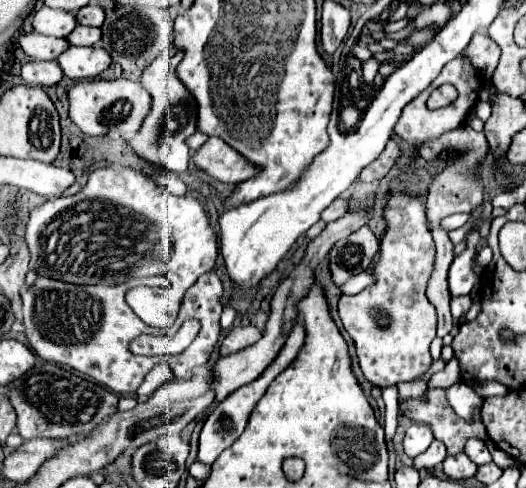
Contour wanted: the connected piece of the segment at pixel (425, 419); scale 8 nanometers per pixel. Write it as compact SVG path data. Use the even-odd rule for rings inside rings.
M440 387L428 389L426 397L402 399L402 403L400 403L400 413L402 413L402 417L406 417L406 419L410 419L410 421L414 421L414 423L424 423L424 425L428 425L428 427L432 429L434 437L440 439L440 441L446 445L448 455L456 455L456 453L464 451L464 445L466 445L468 439L480 439L480 441L488 441L488 439L490 439L486 427L482 425L480 409L474 411L472 421L466 421L466 419L458 417L458 415L454 413L454 409L450 407L448 399L446 399L446 389L440 389Z

